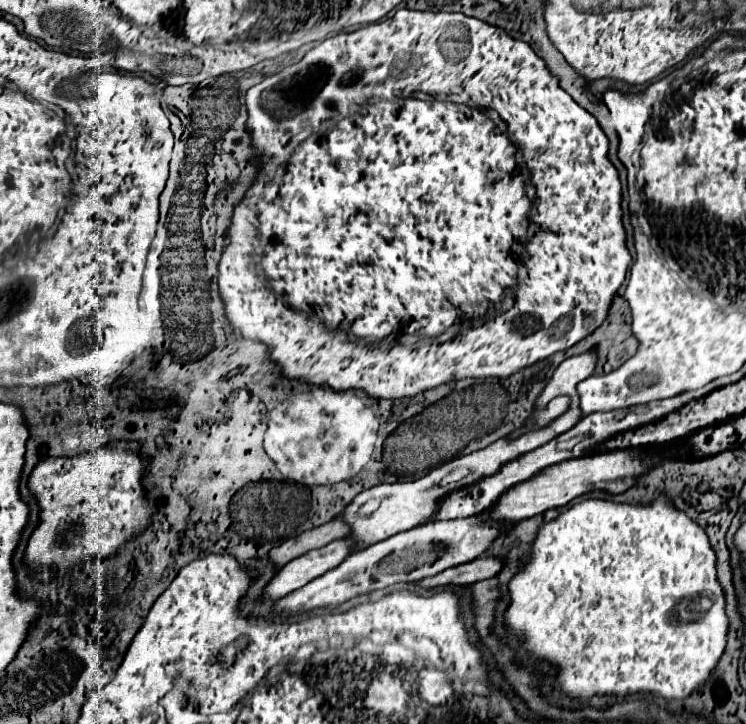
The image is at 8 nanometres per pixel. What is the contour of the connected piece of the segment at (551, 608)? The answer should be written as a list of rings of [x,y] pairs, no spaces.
[[[662,493],[656,501],[644,503],[644,505],[628,505],[628,503],[616,503],[610,499],[586,499],[568,511],[560,513],[556,519],[546,521],[540,525],[534,543],[530,545],[528,559],[524,567],[510,579],[508,583],[510,591],[510,605],[504,613],[506,627],[520,639],[522,647],[536,659],[550,661],[558,667],[556,681],[560,683],[560,691],[568,697],[589,700],[596,695],[628,696],[628,693],[644,691],[652,695],[660,695],[666,701],[684,701],[694,691],[706,685],[708,677],[712,677],[712,669],[716,669],[720,657],[724,655],[726,643],[728,643],[728,629],[730,621],[724,613],[724,589],[720,587],[720,581],[716,577],[716,551],[712,549],[708,541],[708,533],[704,533],[704,527],[696,525],[684,511],[676,509],[672,505],[672,499]]]

